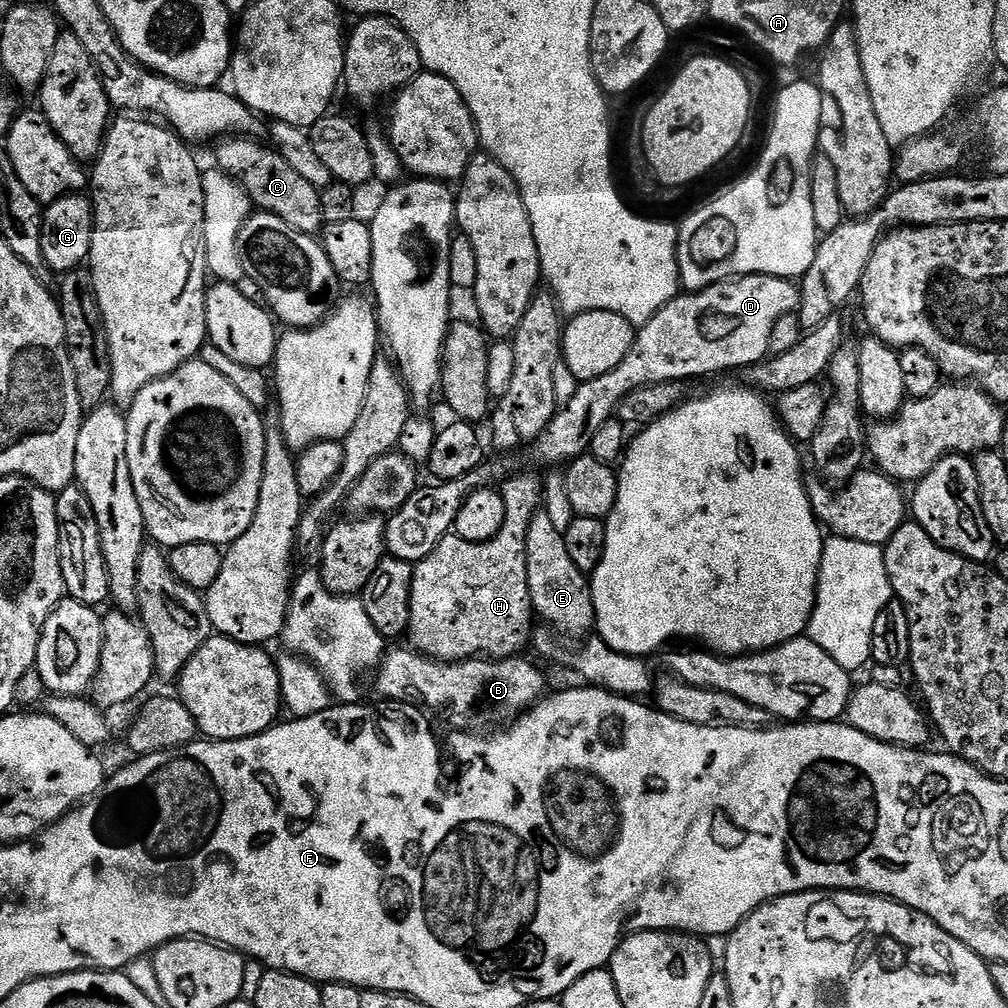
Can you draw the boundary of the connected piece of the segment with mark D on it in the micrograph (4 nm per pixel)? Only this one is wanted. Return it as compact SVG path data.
M742 276L719 280L701 292L685 291L676 296L650 322L637 331L636 340L630 346L626 358L618 362L610 374L602 374L602 378L590 378L577 383L574 398L563 401L557 407L554 418L546 426L546 430L537 440L531 441L532 460L536 464L565 465L576 459L577 456L588 452L590 442L594 442L594 434L602 422L616 416L616 408L634 390L642 386L650 386L658 382L679 380L689 382L695 376L712 376L715 372L728 372L731 368L743 370L757 364L768 356L770 334L774 331L774 322L782 318L782 314L796 312L800 307L800 290L791 279L783 276Z

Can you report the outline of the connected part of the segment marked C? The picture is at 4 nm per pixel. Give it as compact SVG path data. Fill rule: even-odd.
M228 136L221 139L216 150L217 167L239 181L257 209L275 214L300 233L319 235L325 225L319 189L298 174L276 149L262 146L260 142L253 137Z

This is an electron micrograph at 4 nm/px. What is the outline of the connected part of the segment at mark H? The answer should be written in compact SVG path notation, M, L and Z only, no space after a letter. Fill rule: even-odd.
M516 476L505 479L502 495L506 506L506 522L494 538L486 542L466 542L449 534L422 558L412 570L410 590L410 622L407 639L415 651L434 660L471 660L473 658L507 658L520 656L533 635L532 599L526 578L526 534L530 534L532 515L541 507L544 485L541 477Z

